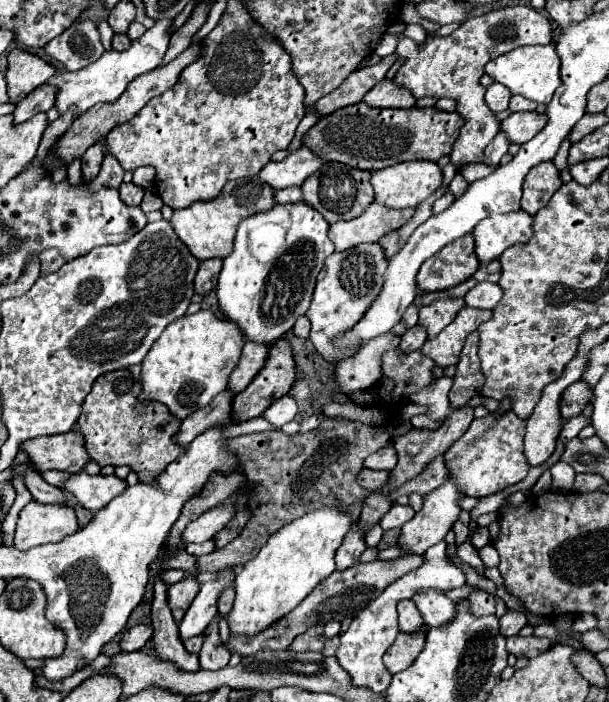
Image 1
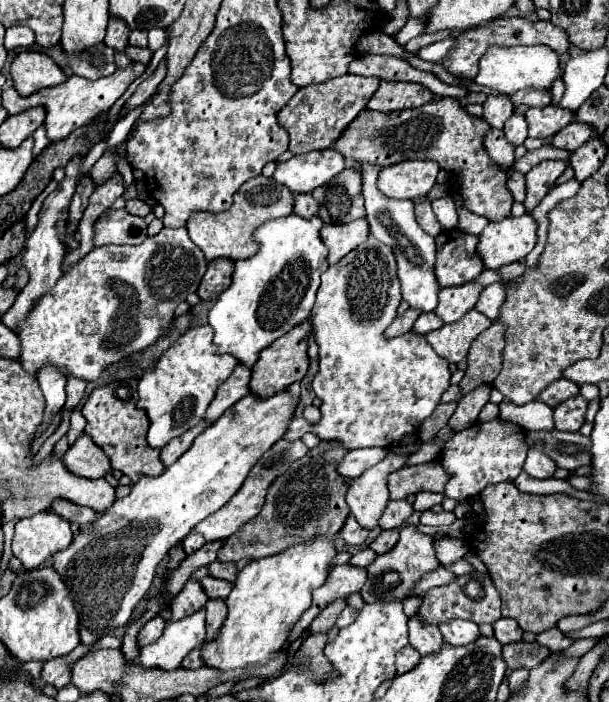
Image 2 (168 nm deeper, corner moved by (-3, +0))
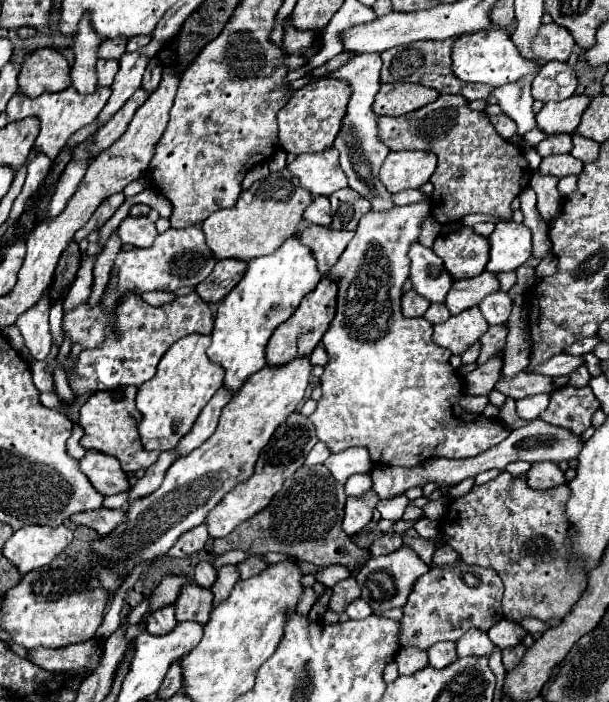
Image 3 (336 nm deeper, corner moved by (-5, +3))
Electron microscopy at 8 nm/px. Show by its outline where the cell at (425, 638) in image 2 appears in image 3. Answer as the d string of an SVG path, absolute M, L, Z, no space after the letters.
M440 641L436 645L432 645L430 649L426 649L430 665L436 669L442 669L446 665L450 665L450 661L458 659L456 655L456 643L454 641Z

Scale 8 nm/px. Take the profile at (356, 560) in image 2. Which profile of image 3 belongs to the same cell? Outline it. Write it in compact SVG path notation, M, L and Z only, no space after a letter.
M332 565L326 569L318 569L318 581L326 583L328 587L332 587L334 583L338 583L340 579L350 577L350 571L346 571L346 567L342 569L342 565Z

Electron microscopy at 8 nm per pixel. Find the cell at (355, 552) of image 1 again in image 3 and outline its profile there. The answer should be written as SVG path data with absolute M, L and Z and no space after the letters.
M370 491L366 497L362 499L356 499L356 497L348 497L346 501L346 515L344 515L344 521L342 521L342 529L346 535L356 535L360 531L366 529L366 525L372 521L372 513L374 513L374 507L378 503L378 495L374 491Z

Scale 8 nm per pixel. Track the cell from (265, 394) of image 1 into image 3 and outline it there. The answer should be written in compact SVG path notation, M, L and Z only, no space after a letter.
M324 277L318 283L318 287L302 299L296 313L272 333L272 337L268 341L268 347L266 347L266 363L270 367L280 367L280 365L286 365L286 363L290 363L290 361L294 361L298 357L308 357L312 353L312 349L318 345L324 331L328 329L330 321L334 319L336 289L338 289L336 283L332 279L328 279L328 277Z

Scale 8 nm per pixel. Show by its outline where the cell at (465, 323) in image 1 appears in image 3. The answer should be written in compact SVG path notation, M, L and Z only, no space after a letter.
M472 307L458 315L452 315L446 323L434 325L432 341L440 347L450 349L454 355L462 355L486 333L486 329L488 323L482 317L480 309Z

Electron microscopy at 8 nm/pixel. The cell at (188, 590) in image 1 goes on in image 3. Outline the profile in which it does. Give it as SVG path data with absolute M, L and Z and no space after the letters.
M186 583L174 603L178 621L206 623L212 611L212 591L196 583Z

